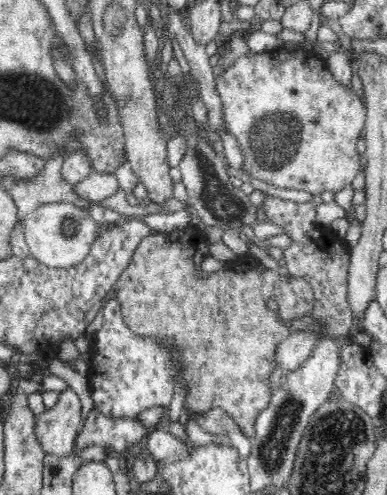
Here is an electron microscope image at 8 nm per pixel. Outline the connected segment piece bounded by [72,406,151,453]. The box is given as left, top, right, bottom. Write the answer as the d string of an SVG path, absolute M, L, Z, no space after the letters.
M94 406L77 434L72 453L94 445L111 447L119 452L132 447L132 444L144 438L150 430L144 427L137 418L113 419L102 414Z

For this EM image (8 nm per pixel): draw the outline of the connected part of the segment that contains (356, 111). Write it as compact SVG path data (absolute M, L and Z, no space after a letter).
M283 46L281 49L275 49L266 53L256 53L260 58L258 66L248 66L248 56L250 53L237 58L228 68L218 75L216 79L216 88L224 107L224 129L232 133L238 139L238 145L242 147L244 153L244 171L253 178L266 181L273 184L276 188L301 189L304 192L310 192L313 195L322 192L338 192L342 188L350 185L360 172L360 156L356 149L356 142L363 132L366 120L367 108L365 100L360 98L352 89L351 85L345 85L342 81L336 80L332 71L328 68L327 61L316 56L312 49L301 48L298 46Z

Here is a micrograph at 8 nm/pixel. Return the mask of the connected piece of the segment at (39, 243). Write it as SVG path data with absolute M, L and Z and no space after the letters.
M64 201L42 204L22 223L31 256L52 269L69 270L81 264L101 230L89 212Z

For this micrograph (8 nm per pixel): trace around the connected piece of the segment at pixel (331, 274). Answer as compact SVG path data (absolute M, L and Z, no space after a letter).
M266 196L262 204L263 219L284 227L292 243L283 251L286 271L308 282L314 293L314 306L299 321L287 323L289 331L315 332L319 342L329 338L349 340L356 331L356 320L347 302L350 249L332 230L316 225L318 210L313 201L293 202Z

